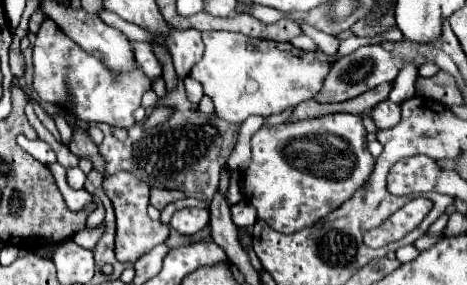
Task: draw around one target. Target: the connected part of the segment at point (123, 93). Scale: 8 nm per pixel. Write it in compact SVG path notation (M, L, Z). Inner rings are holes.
M46 19L34 43L34 89L42 101L58 107L74 103L74 115L86 123L110 123L130 129L134 125L132 111L140 107L142 93L150 89L148 77L138 69L114 79L110 71L92 55L82 51L64 31Z

